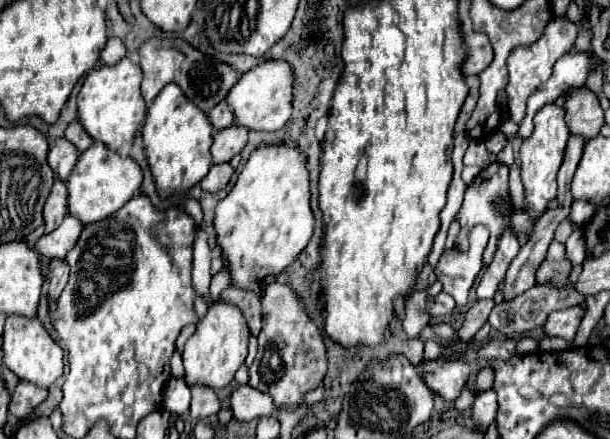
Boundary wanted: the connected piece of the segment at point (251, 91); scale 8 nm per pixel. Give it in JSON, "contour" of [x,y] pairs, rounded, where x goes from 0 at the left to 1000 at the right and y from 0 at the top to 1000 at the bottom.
{"contour":[[[436,137],[413,159],[400,164],[384,191],[380,210],[370,219],[377,237],[387,282],[397,282],[410,296],[459,296],[479,264],[479,228],[482,228],[482,155],[469,137]]]}

